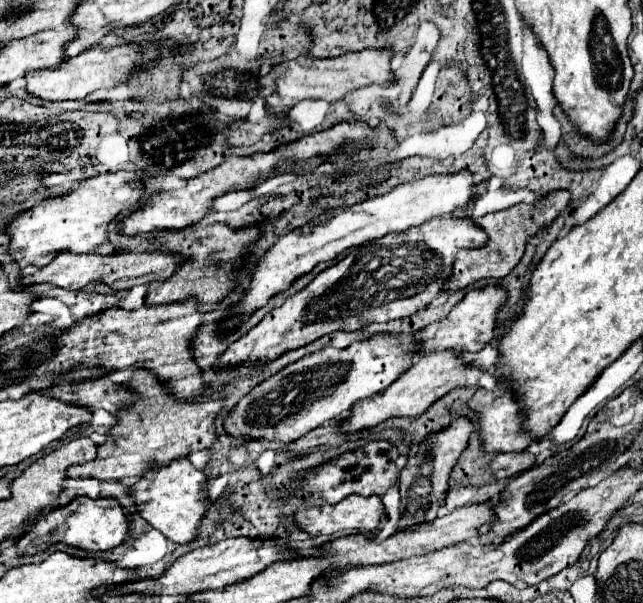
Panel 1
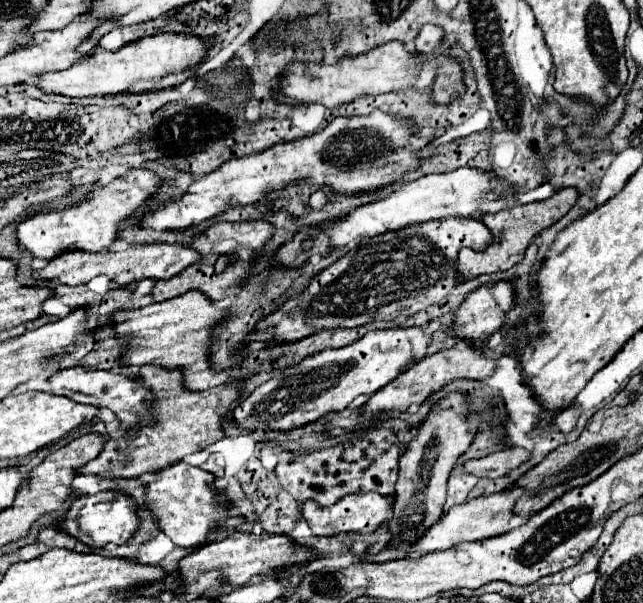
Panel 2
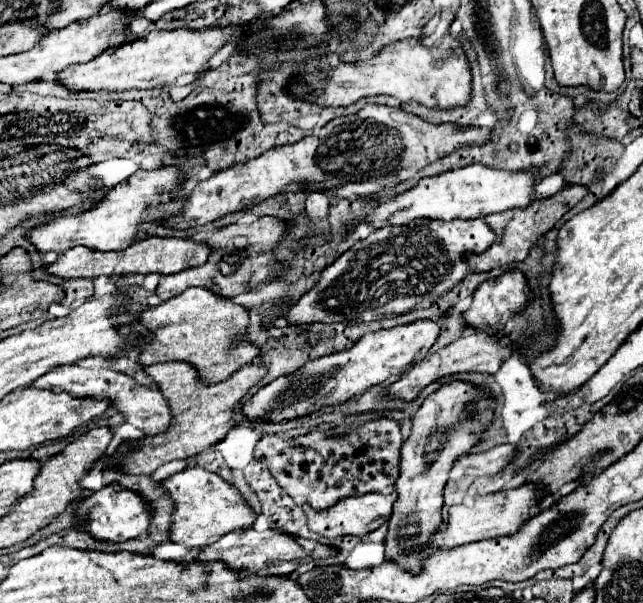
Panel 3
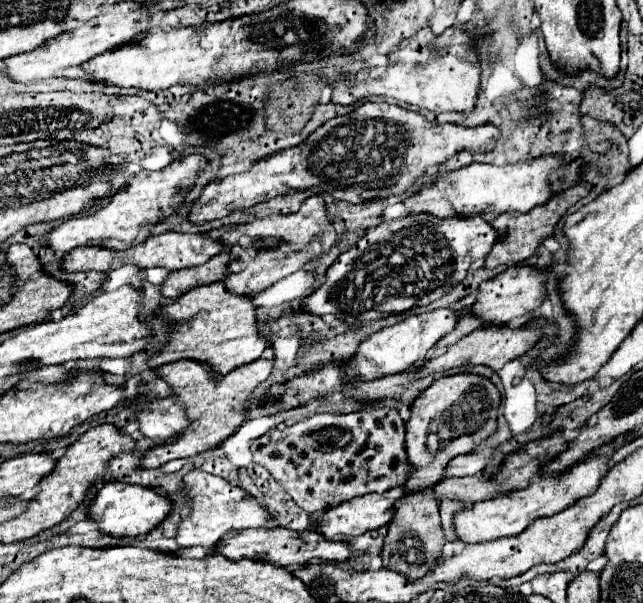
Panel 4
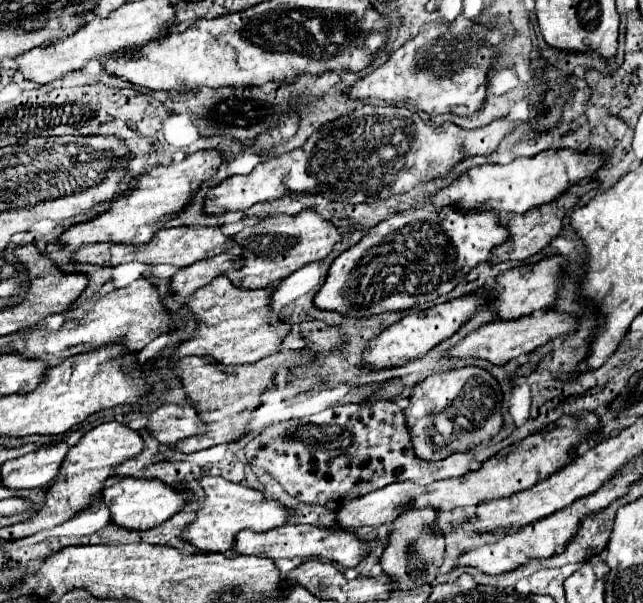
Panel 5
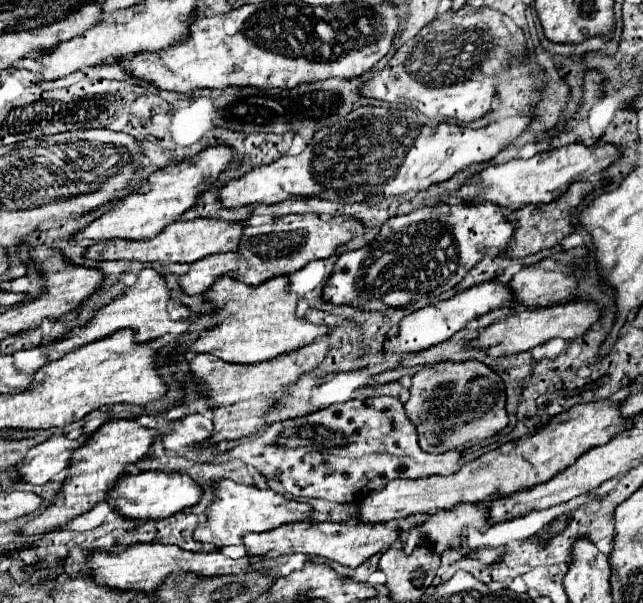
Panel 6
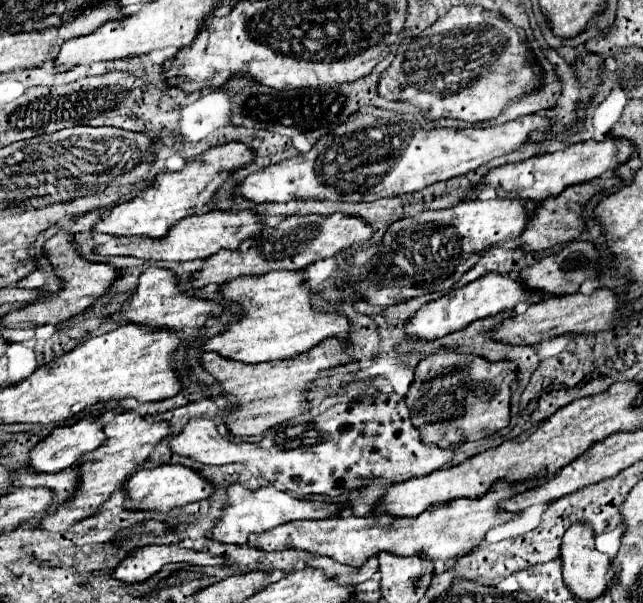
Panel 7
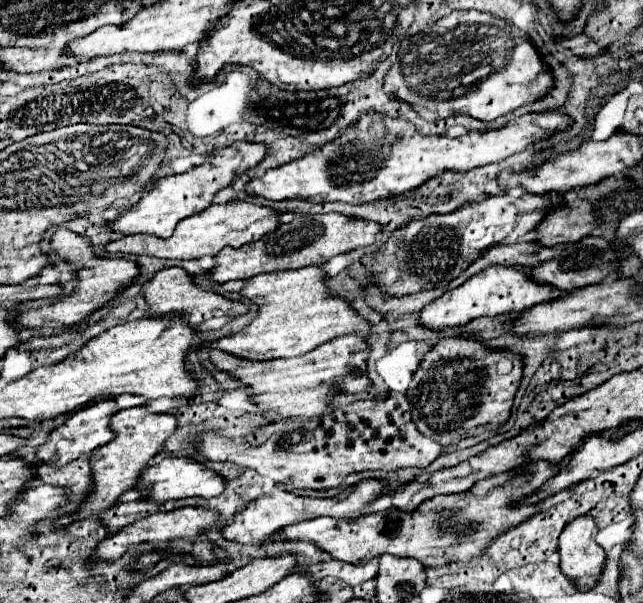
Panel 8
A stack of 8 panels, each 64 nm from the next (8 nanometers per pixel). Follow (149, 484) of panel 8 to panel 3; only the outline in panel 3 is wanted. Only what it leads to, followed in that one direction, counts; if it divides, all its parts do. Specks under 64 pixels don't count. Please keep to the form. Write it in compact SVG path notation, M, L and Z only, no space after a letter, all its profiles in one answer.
M110 484L104 486L100 492L94 492L76 510L76 524L86 528L94 538L98 540L110 540L110 542L124 542L130 538L136 538L140 534L146 534L154 514L152 514L152 504L142 498L142 494L134 490L122 490L120 484Z

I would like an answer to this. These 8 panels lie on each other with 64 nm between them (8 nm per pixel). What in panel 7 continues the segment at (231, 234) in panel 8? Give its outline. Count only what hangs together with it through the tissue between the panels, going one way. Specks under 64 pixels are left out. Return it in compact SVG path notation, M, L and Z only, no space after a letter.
M210 210L206 214L194 214L174 224L174 228L164 238L114 238L102 246L96 248L102 256L136 256L142 260L196 260L196 258L208 258L216 254L220 248L236 250L242 240L258 234L264 224L260 222L260 214L256 210L240 210L240 212L226 212L226 210Z

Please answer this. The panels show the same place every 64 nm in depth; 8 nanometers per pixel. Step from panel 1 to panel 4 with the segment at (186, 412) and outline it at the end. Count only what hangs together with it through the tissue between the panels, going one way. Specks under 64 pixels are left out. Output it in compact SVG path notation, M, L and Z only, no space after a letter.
M260 358L250 364L238 366L224 376L218 376L212 366L202 364L198 360L176 360L156 368L156 372L172 386L174 394L178 396L178 402L186 406L186 412L192 424L186 434L180 434L162 444L154 444L142 460L144 468L160 468L172 458L188 458L188 456L200 454L208 448L222 444L228 436L232 436L234 428L246 420L246 404L248 404L246 400L250 398L254 388L270 376L272 360Z

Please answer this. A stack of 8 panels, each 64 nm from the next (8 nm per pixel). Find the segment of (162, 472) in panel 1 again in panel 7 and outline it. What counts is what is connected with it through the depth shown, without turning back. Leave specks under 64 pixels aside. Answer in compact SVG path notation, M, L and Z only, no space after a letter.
M234 484L228 490L228 502L224 506L224 512L208 536L220 542L226 542L226 544L248 544L250 536L264 534L280 524L286 524L292 520L316 520L316 518L330 518L330 516L336 516L336 504L332 502L294 498L288 492L276 490L274 486L262 488L258 492L250 492Z

